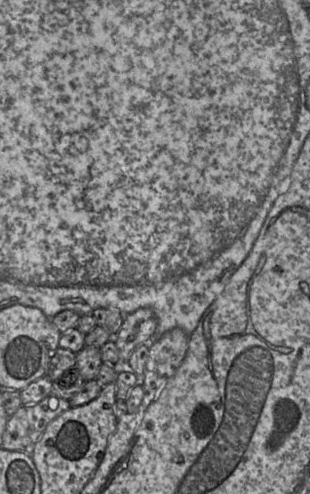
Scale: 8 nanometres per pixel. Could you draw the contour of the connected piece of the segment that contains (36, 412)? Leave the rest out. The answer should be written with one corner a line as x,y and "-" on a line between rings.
53,393
36,404
22,404
8,418
1,448
31,456
48,424
69,408
68,400

